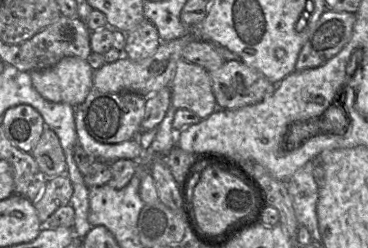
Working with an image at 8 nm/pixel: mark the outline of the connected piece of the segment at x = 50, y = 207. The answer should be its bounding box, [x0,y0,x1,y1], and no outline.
[35,173,73,223]

